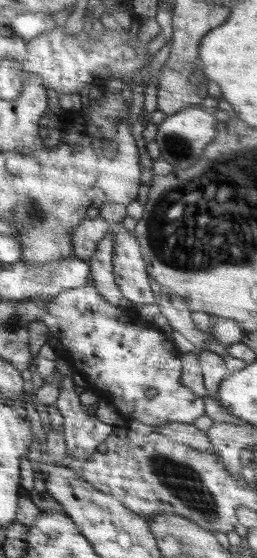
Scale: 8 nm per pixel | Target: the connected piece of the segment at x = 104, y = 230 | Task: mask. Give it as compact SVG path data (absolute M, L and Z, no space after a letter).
M100 216L94 219L87 217L73 233L73 252L78 258L90 258L112 227Z

